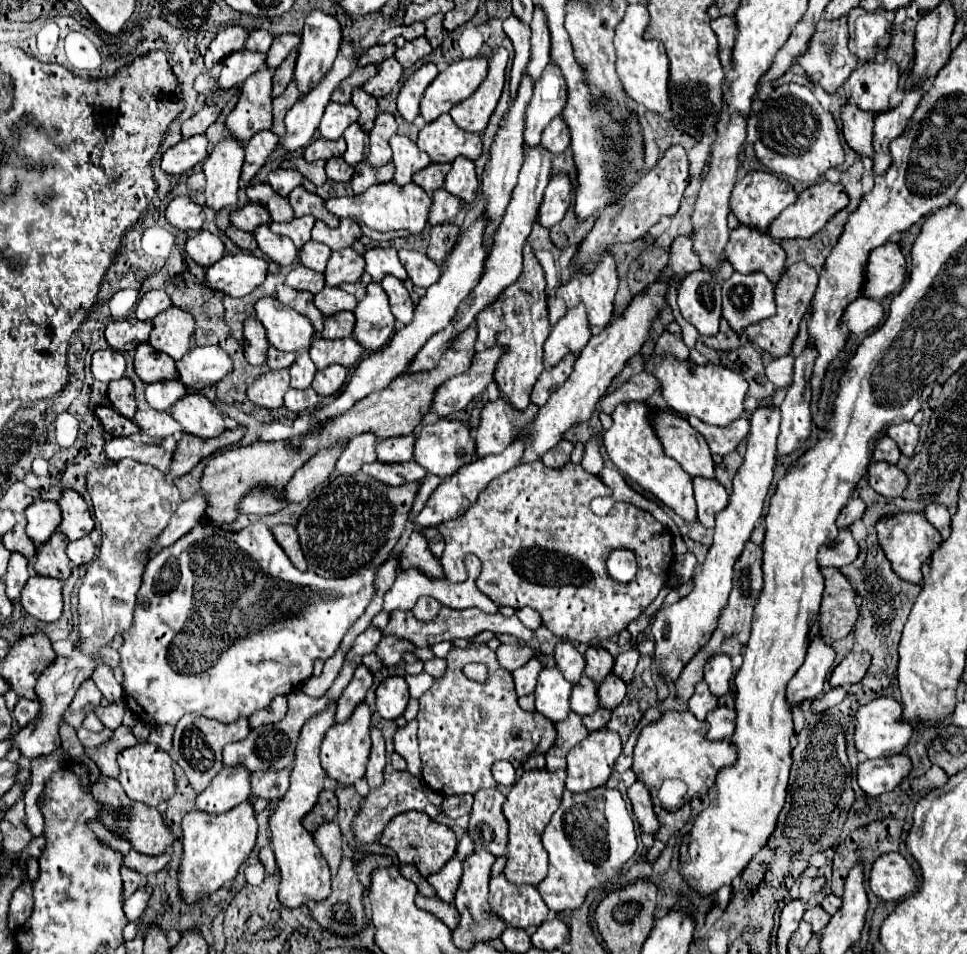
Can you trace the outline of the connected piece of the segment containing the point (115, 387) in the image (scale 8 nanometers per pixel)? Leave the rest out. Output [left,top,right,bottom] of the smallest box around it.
[108,377,136,419]

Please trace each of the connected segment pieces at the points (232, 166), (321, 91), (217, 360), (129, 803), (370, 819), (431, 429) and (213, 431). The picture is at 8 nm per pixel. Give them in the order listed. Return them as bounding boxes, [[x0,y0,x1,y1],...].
[[204,137,244,213],[278,55,354,153],[176,345,232,389],[92,777,172,857],[354,771,428,843],[414,419,476,479],[170,393,224,437]]

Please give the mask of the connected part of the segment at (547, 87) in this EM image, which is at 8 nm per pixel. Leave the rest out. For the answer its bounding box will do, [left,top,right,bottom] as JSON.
[524,63,566,147]

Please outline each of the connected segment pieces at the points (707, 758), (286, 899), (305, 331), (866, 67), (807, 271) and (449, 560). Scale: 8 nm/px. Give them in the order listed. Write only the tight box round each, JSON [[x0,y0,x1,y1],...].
[[632,707,736,801],[270,703,336,907],[254,295,314,351],[848,61,900,115],[744,263,818,357],[438,461,674,643]]

